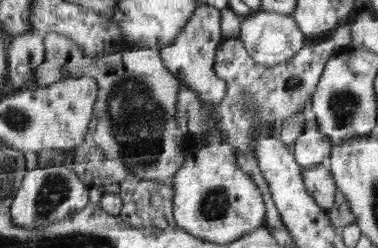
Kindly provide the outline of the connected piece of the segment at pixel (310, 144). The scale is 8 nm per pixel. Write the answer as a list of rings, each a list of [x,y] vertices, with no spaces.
[[[307,107],[305,117],[306,127],[294,145],[296,159],[304,168],[328,164],[334,146],[333,141],[322,132],[311,107]]]

